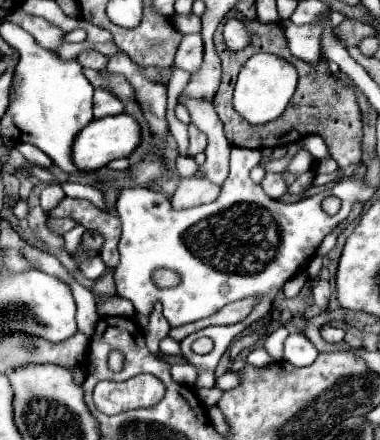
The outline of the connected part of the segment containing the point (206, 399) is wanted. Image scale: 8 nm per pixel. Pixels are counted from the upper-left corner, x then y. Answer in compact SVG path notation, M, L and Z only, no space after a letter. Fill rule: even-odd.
M195 386L193 390L195 390L195 394L201 398L201 402L205 406L215 406L223 395L223 392L219 388L199 388L199 386Z

